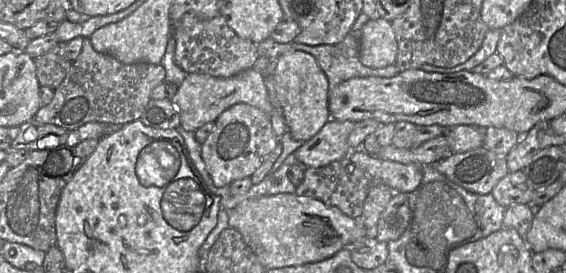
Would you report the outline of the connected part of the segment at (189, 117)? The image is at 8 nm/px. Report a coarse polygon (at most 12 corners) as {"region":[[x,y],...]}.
{"region":[[254,67],[188,74],[171,101],[195,132],[234,104],[274,110]]}

